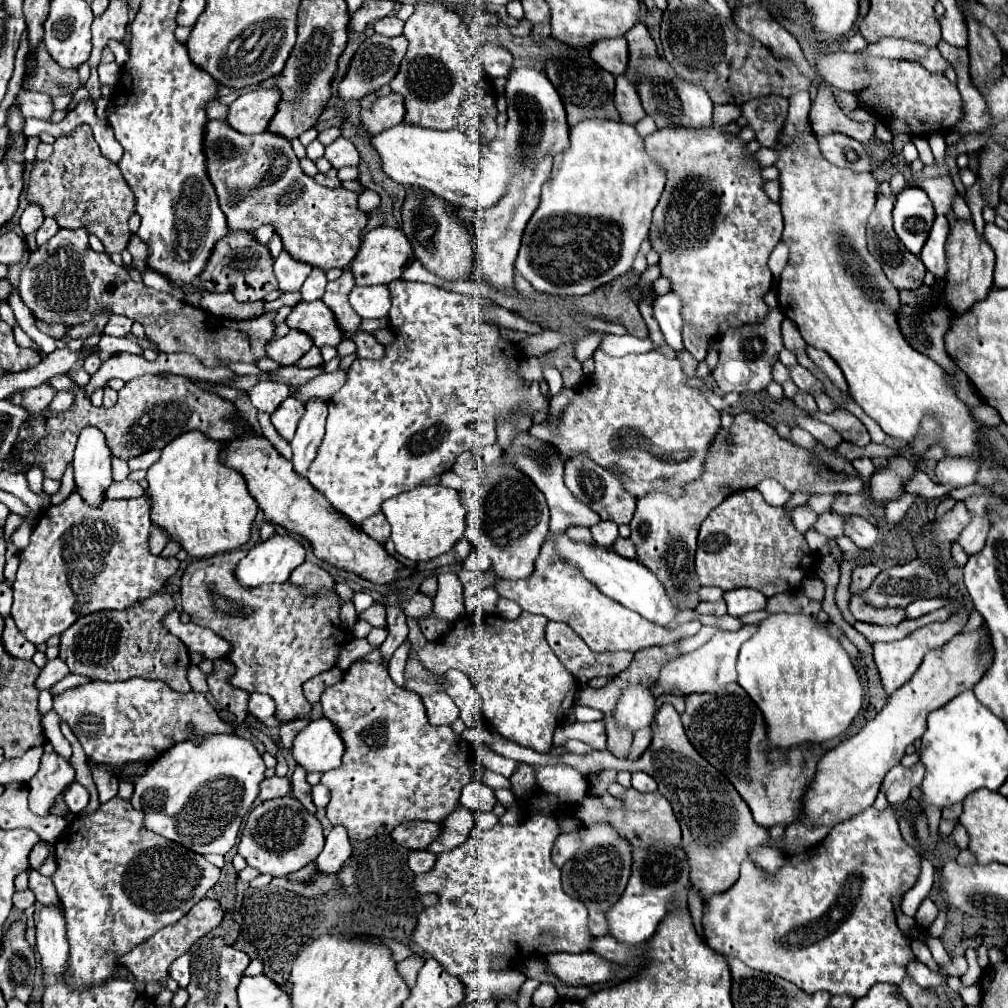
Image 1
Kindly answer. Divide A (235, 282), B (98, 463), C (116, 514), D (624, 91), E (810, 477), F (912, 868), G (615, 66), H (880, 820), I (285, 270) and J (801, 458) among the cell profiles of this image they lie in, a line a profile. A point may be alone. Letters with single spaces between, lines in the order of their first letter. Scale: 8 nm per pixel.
A
B
C
D
E J
F H
G
I

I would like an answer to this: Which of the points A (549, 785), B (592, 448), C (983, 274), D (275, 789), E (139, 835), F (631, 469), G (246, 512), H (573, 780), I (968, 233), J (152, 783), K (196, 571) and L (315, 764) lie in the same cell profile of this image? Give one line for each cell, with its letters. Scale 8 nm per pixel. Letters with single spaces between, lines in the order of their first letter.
A H
B F
C I
D
E
G
J
K
L

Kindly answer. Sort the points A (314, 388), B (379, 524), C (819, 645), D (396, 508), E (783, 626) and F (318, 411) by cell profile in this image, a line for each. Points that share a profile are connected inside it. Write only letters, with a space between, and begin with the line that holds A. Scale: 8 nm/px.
A
B
C E
D
F

